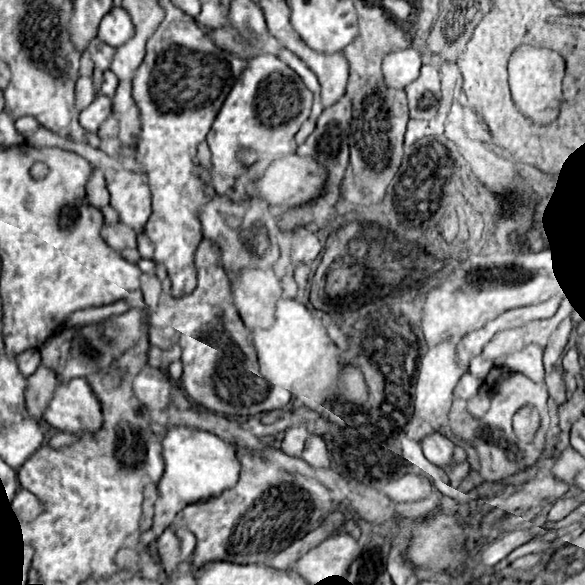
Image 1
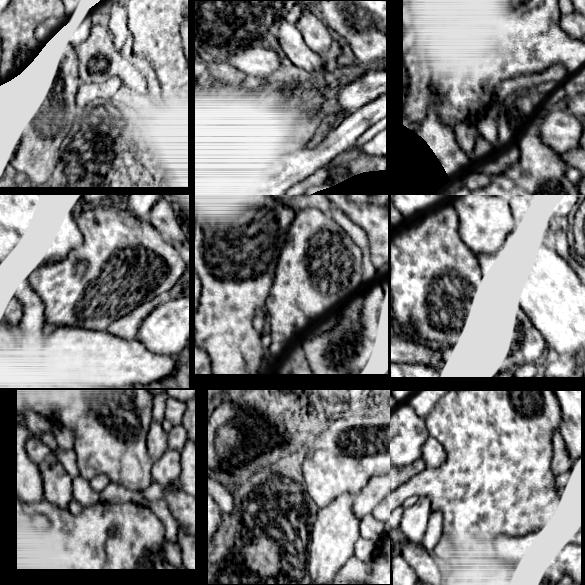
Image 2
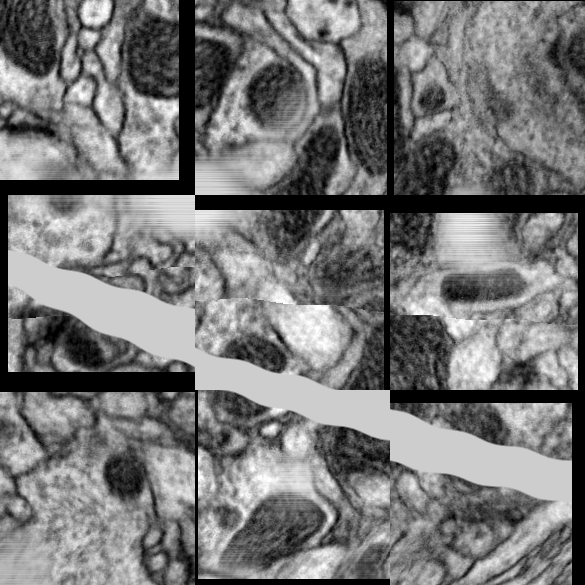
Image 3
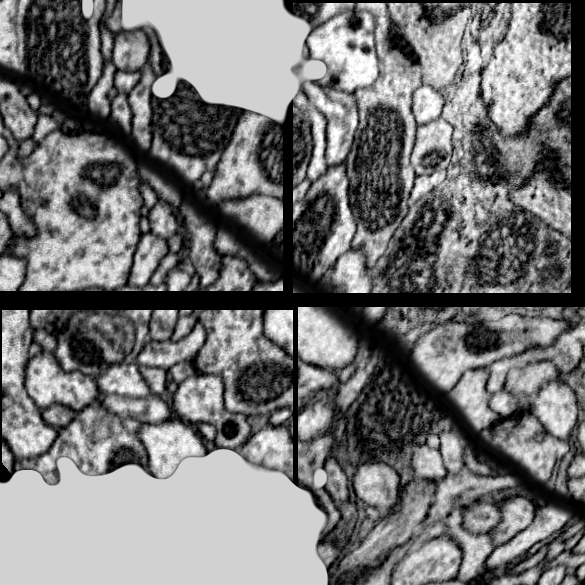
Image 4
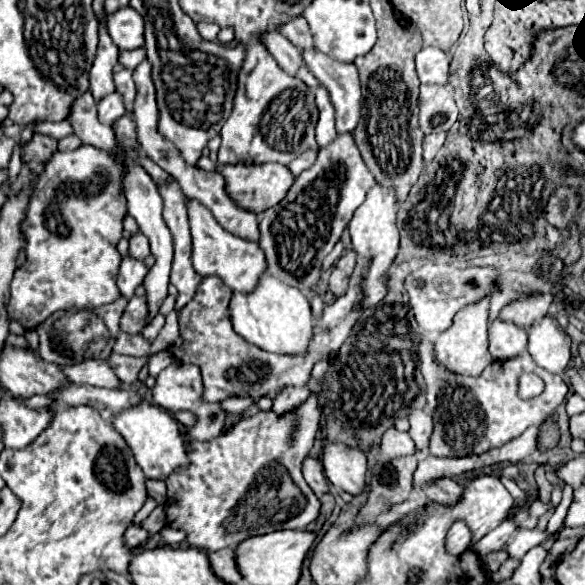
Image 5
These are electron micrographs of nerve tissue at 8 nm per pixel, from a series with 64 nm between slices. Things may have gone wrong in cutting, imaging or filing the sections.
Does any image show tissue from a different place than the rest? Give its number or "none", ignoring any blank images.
none

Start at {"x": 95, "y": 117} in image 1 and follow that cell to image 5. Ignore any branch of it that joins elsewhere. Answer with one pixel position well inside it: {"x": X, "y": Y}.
{"x": 110, "y": 108}

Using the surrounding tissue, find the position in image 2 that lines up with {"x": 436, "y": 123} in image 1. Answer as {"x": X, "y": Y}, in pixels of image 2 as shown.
{"x": 108, "y": 85}

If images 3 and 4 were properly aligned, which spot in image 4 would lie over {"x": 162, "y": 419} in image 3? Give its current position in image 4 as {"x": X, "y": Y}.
{"x": 172, "y": 402}

